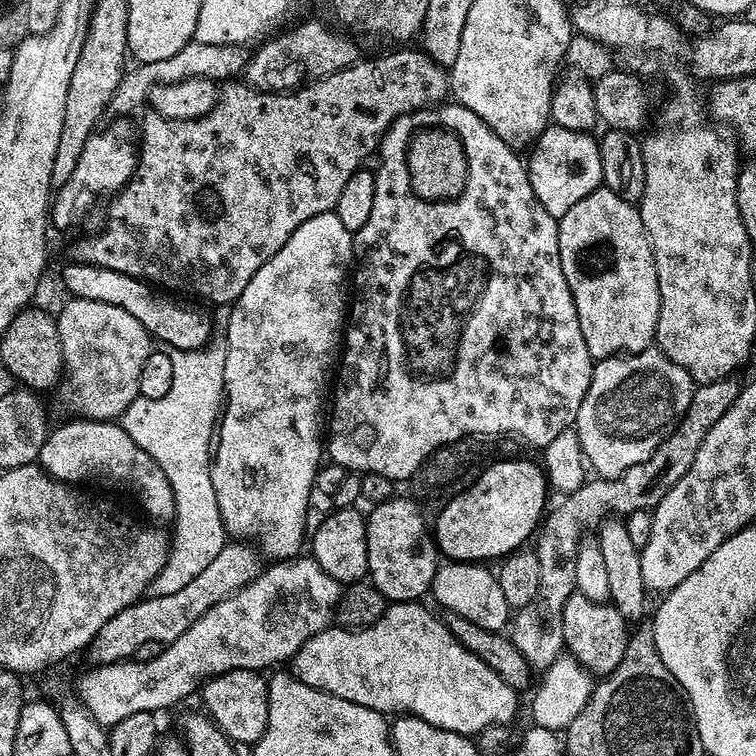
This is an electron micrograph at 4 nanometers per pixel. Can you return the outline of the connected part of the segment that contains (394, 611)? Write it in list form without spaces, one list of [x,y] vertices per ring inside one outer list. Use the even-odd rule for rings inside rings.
[[[392,602],[372,628],[355,630],[343,626],[323,628],[297,650],[290,661],[290,671],[306,686],[346,698],[385,714],[417,716],[430,726],[457,732],[469,738],[493,726],[508,726],[516,716],[517,689],[509,686],[482,658],[470,654],[438,616],[420,602]]]

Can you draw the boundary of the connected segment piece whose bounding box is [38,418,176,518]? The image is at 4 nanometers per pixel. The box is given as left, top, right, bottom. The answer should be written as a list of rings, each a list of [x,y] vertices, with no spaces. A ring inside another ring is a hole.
[[[72,418],[69,421],[69,424],[60,424],[57,428],[55,425],[49,431],[45,444],[41,448],[38,463],[48,475],[73,486],[79,485],[81,483],[79,480],[109,480],[112,484],[121,484],[122,487],[136,492],[141,506],[150,515],[175,517],[174,490],[170,490],[170,482],[166,478],[166,474],[162,474],[162,470],[158,466],[158,462],[154,462],[154,458],[141,453],[138,442],[134,442],[134,438],[130,438],[130,434],[126,434],[119,423],[83,418]]]

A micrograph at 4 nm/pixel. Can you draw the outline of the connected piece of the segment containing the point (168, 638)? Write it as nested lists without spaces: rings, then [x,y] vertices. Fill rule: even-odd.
[[[225,543],[218,558],[214,558],[214,562],[210,562],[210,566],[206,566],[206,570],[198,574],[198,578],[186,582],[182,590],[165,596],[149,595],[118,610],[118,614],[114,614],[114,618],[110,618],[110,622],[106,622],[102,630],[98,630],[86,649],[86,655],[96,666],[118,664],[121,660],[135,657],[138,646],[143,646],[145,642],[158,642],[161,646],[174,642],[174,638],[186,634],[186,630],[190,630],[190,626],[194,626],[194,622],[198,622],[198,618],[202,618],[206,610],[218,606],[218,602],[230,598],[236,592],[241,592],[261,571],[262,557],[251,543]]]

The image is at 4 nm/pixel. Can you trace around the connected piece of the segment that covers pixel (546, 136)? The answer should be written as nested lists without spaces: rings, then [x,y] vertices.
[[[549,126],[531,145],[530,152],[533,156],[526,160],[530,186],[534,186],[534,194],[546,208],[546,214],[562,217],[570,206],[582,202],[586,194],[601,187],[604,175],[600,146],[595,135]]]

